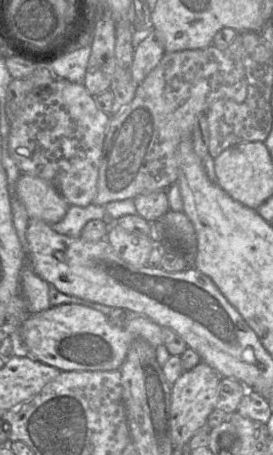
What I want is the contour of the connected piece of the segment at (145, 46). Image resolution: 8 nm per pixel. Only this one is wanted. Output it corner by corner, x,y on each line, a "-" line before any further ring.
154,29
134,48
131,66
132,80
138,86
156,67
165,53

